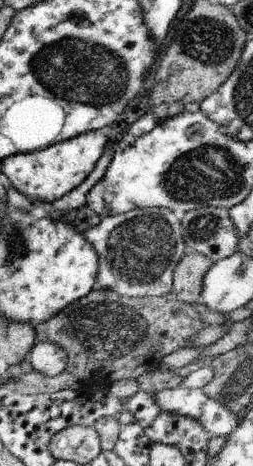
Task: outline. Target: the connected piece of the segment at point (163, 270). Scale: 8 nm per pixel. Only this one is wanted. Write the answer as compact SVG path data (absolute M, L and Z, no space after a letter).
M165 207L136 208L123 215L101 218L99 225L83 232L86 240L94 246L100 257L99 272L96 274L95 289L110 290L122 297L158 297L172 290L175 270L183 258L185 241L180 216Z

